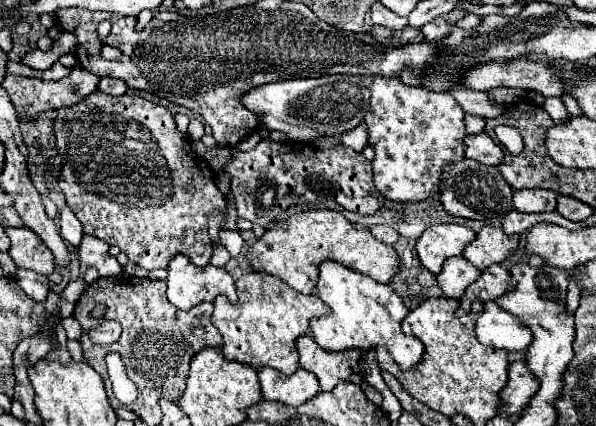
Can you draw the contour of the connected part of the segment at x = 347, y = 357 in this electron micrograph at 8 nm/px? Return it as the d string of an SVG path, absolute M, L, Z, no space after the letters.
M302 336L296 340L296 348L300 354L300 368L314 372L320 380L320 390L328 392L336 388L340 382L356 382L364 380L362 372L362 356L360 350L344 350L344 352L328 352L318 348L312 336Z

